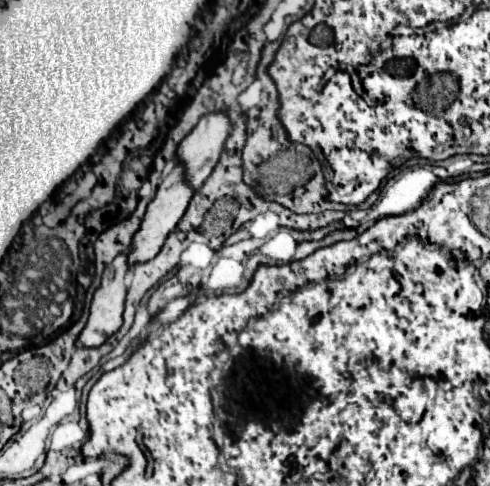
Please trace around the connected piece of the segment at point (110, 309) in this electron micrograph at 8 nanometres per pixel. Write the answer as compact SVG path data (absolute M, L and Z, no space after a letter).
M118 254L102 274L102 284L94 292L90 304L88 322L78 338L84 348L98 348L122 326L122 310L124 310L124 276L130 266L126 264L126 254Z

